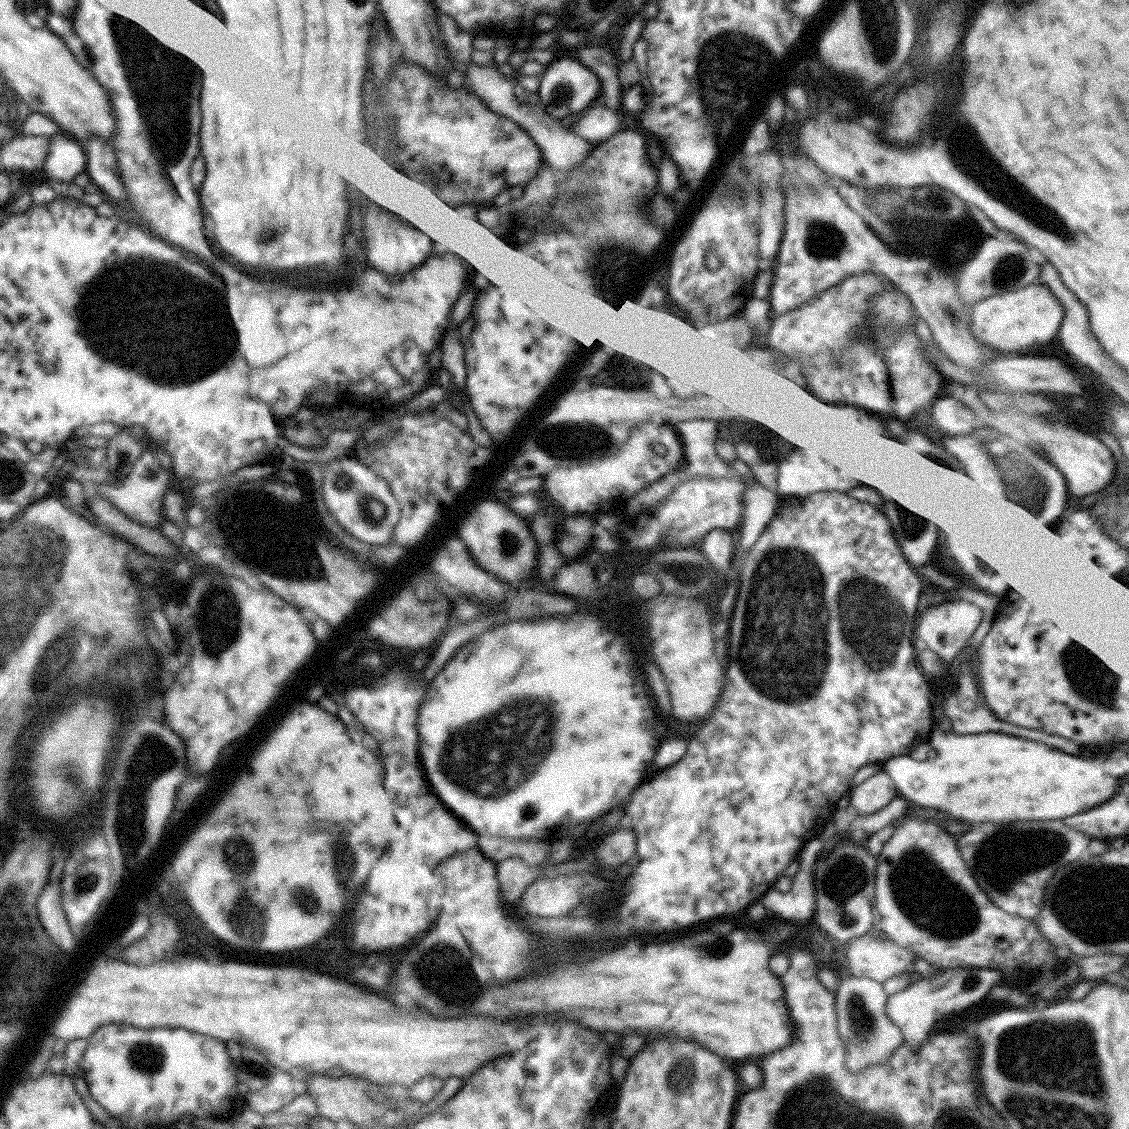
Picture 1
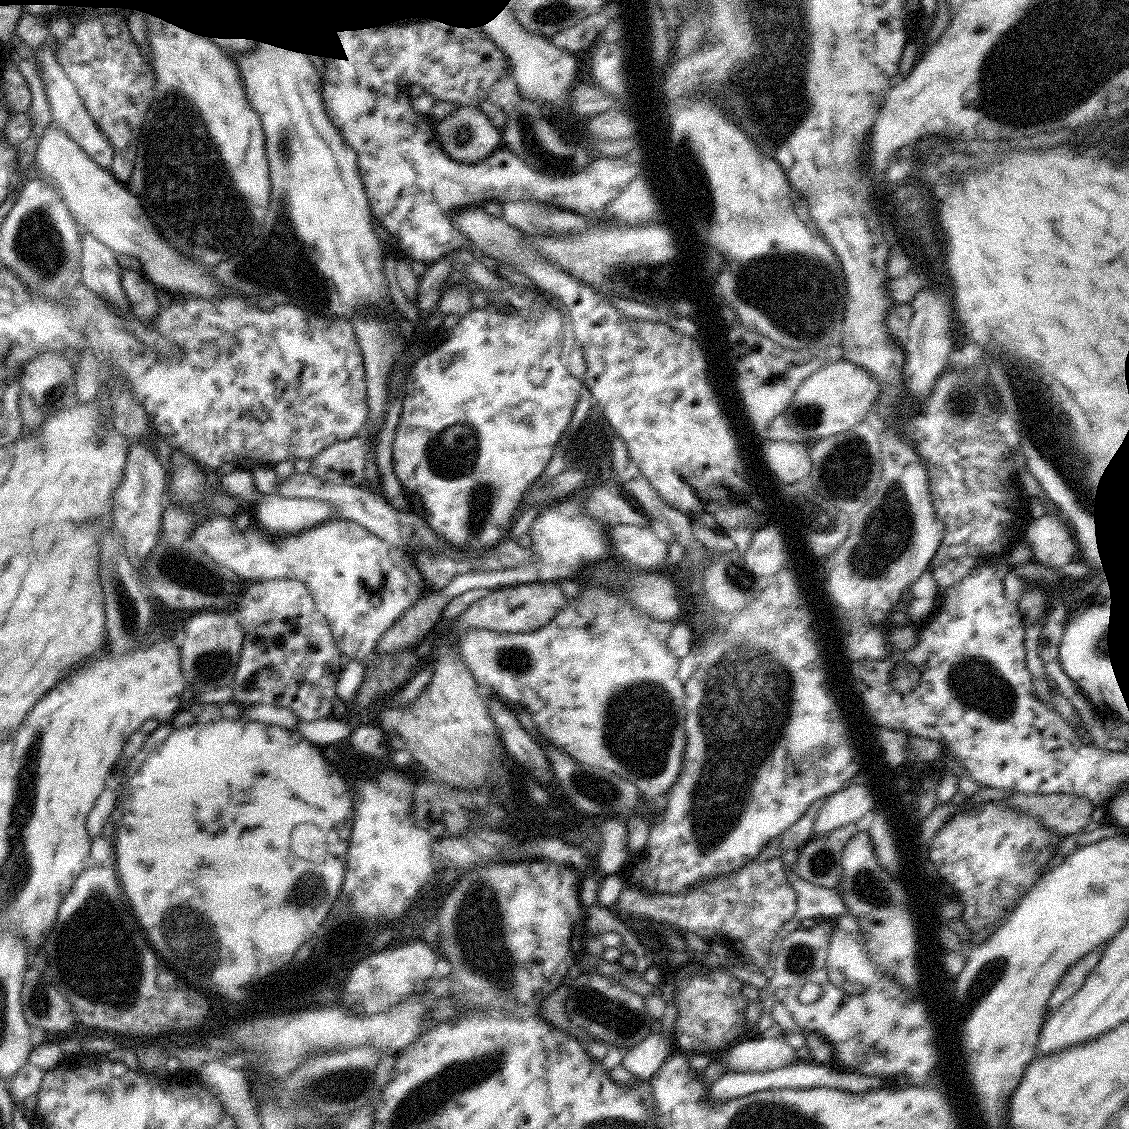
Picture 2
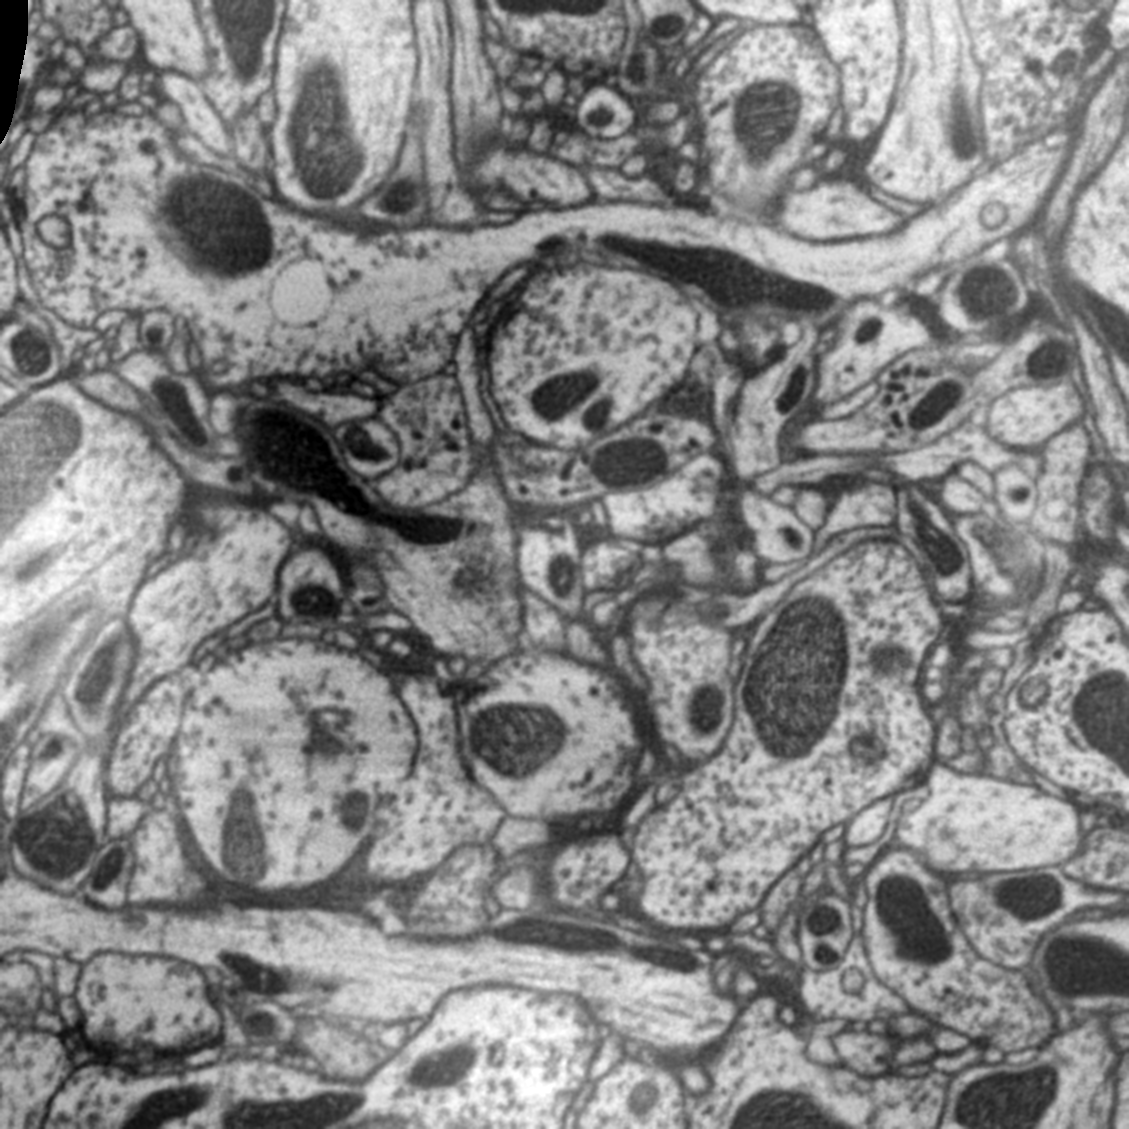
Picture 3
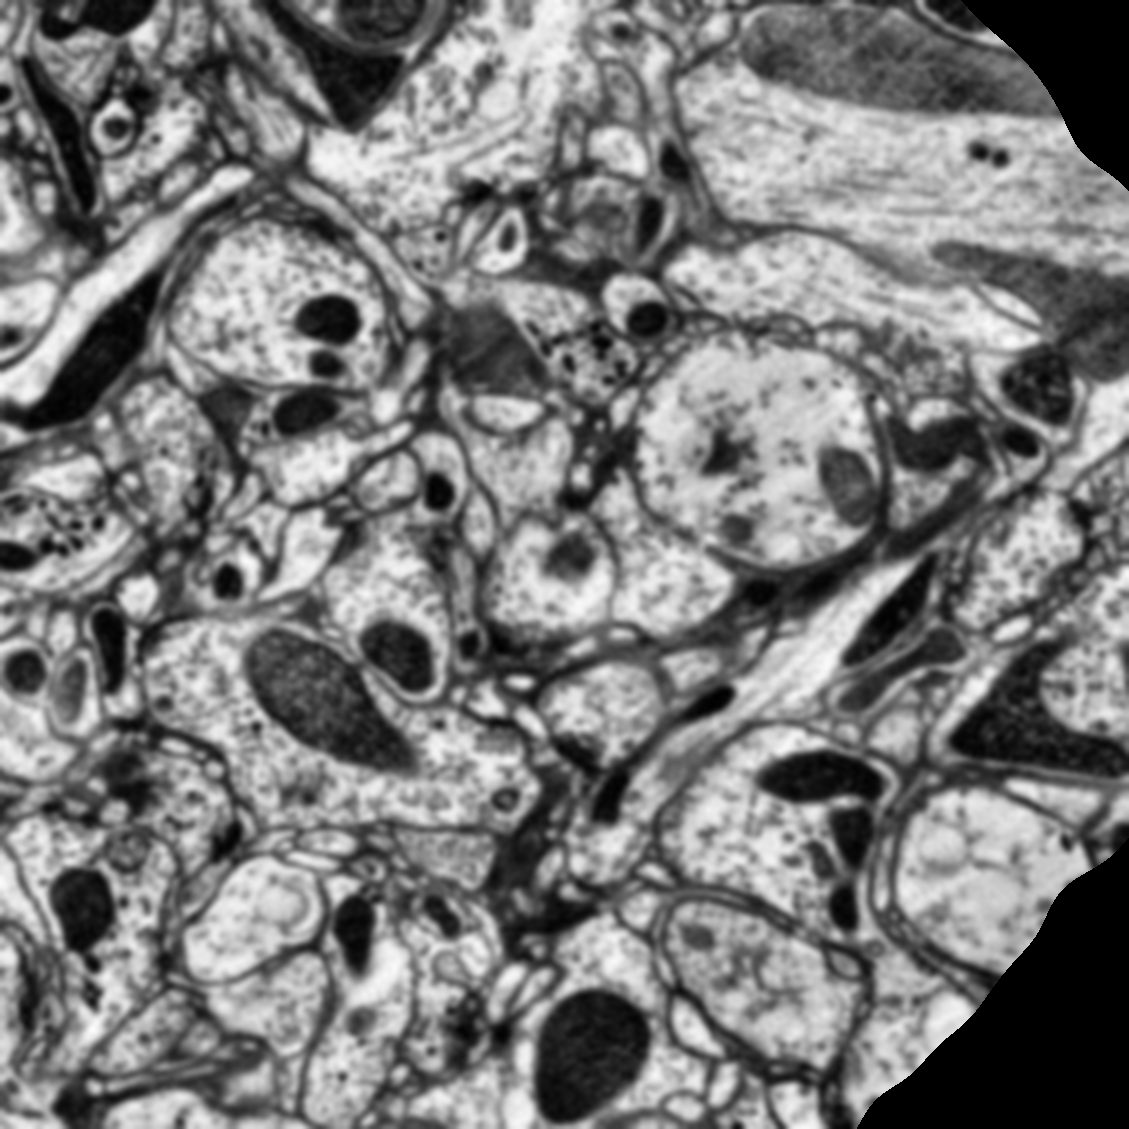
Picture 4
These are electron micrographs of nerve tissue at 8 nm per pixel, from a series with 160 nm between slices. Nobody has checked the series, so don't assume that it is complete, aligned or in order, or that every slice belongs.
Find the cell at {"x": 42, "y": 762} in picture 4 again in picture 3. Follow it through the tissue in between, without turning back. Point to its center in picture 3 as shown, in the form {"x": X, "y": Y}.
{"x": 1067, "y": 457}

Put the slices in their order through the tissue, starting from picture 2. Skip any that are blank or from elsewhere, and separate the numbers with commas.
2, 4, 3, 1

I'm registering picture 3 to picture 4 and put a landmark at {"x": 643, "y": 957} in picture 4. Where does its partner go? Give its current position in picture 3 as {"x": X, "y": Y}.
{"x": 697, "y": 1098}

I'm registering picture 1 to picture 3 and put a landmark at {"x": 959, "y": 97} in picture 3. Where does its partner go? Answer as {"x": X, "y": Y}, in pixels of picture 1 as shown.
{"x": 875, "y": 5}

